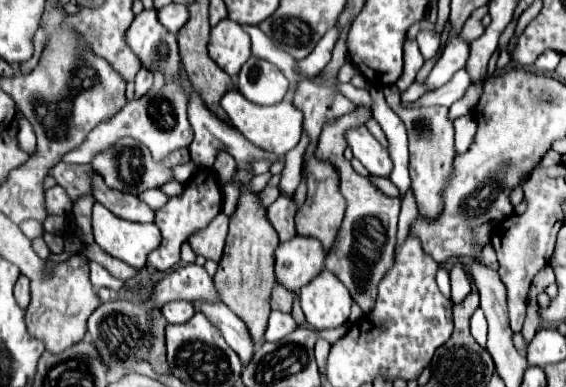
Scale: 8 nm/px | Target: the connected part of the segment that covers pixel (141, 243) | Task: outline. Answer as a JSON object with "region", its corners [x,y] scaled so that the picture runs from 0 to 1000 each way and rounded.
{"region":[[[175,522],[164,532],[164,610],[193,661],[221,682],[256,687],[260,656],[284,630],[284,599],[270,574],[242,579],[207,563]]]}

